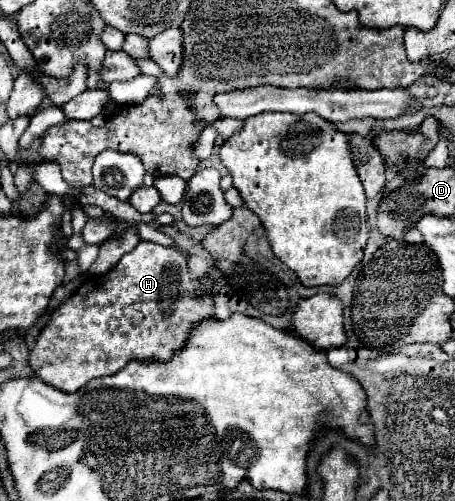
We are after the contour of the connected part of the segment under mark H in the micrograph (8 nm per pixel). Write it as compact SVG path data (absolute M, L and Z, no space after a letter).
M140 242L132 252L124 254L108 274L84 282L52 312L48 326L30 352L30 366L46 384L64 392L76 392L92 378L122 370L130 360L168 360L174 350L182 348L194 322L214 316L214 292L218 292L218 284L214 284L210 276L196 282L190 280L186 254L178 252L178 248Z

